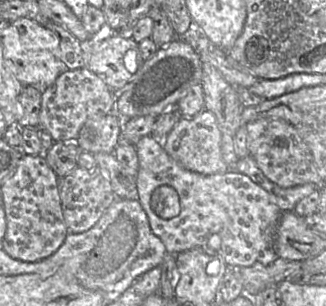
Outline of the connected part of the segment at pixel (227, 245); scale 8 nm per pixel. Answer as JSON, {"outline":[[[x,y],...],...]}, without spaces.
{"outline":[[[153,134],[142,137],[135,146],[139,159],[138,198],[151,229],[161,239],[167,253],[177,255],[189,249],[202,249],[208,255],[222,257],[229,268],[249,267],[256,263],[269,265],[277,259],[277,229],[284,212],[264,188],[234,169],[211,175],[186,170],[171,158],[164,150],[162,140]]]}

